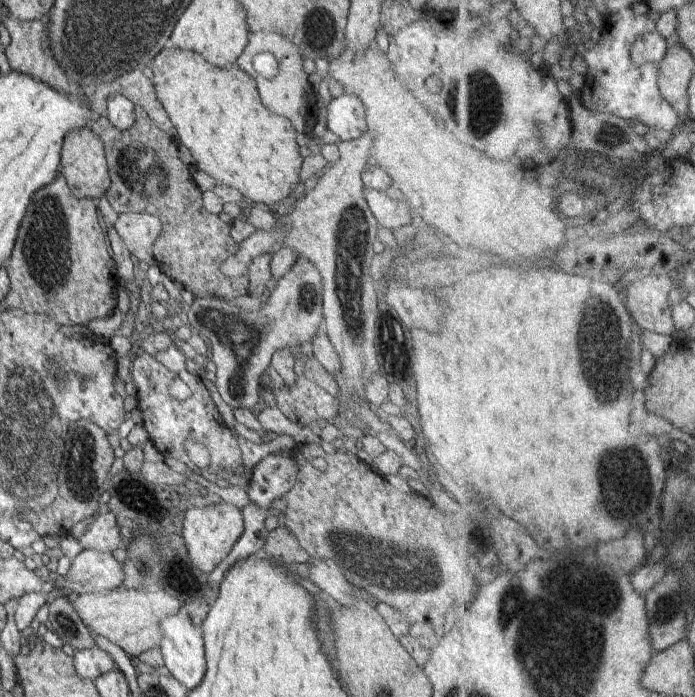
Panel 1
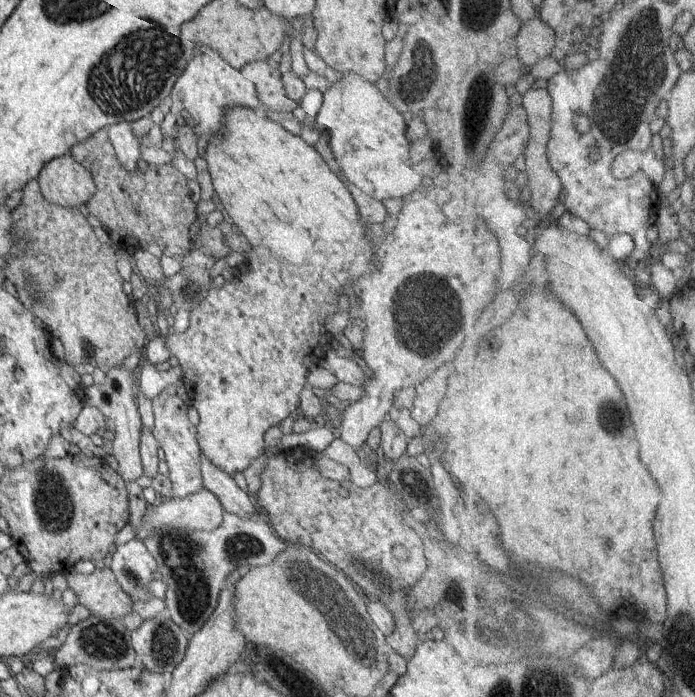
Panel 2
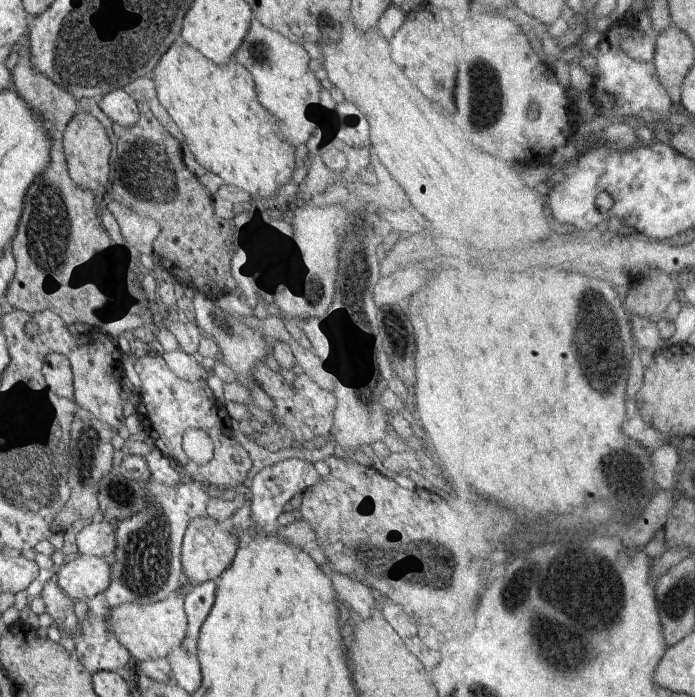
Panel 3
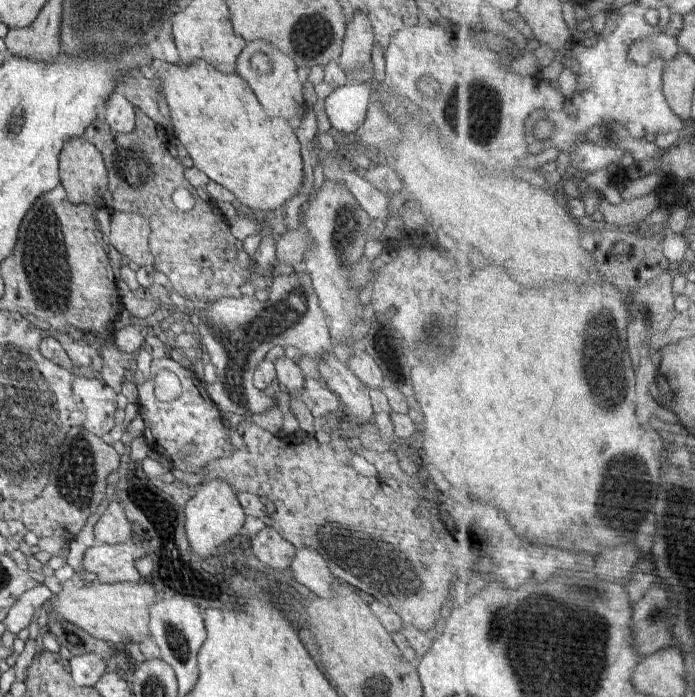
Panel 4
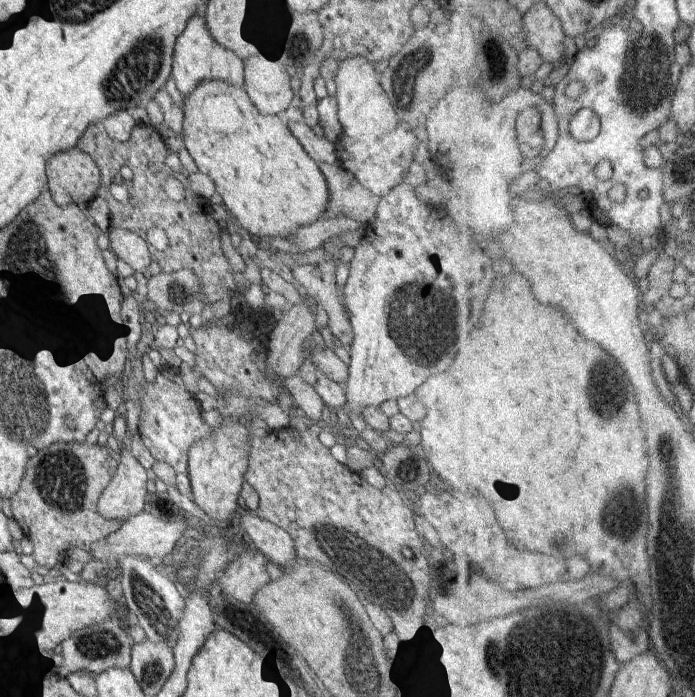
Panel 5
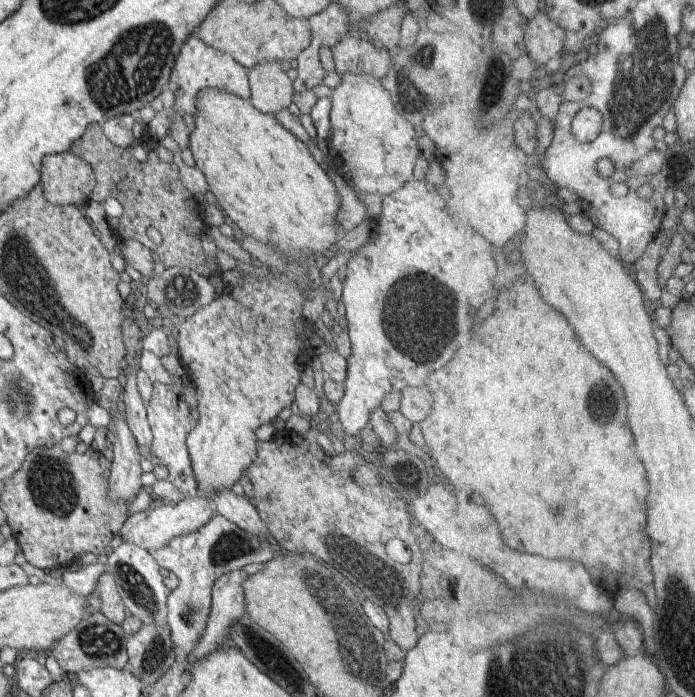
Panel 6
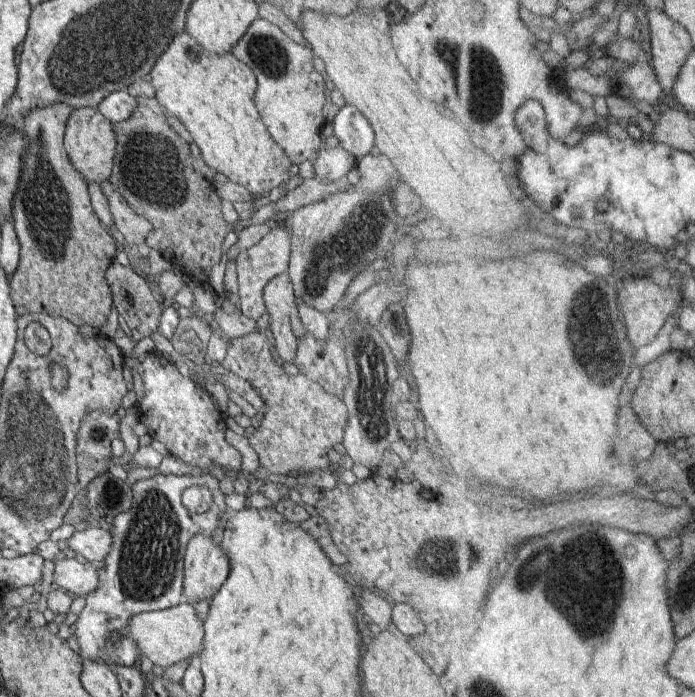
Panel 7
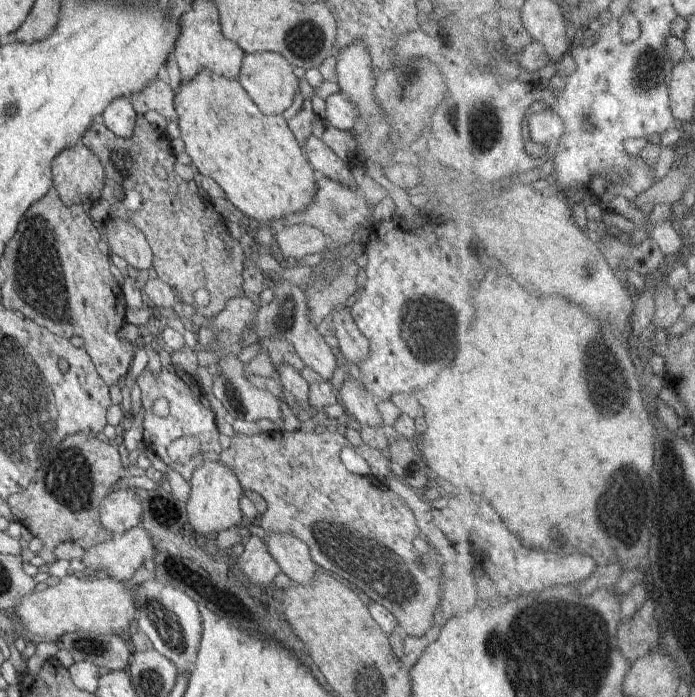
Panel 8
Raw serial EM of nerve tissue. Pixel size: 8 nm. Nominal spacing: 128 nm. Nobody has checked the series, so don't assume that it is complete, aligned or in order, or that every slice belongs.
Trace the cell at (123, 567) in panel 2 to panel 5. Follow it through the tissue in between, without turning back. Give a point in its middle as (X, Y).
(156, 601)

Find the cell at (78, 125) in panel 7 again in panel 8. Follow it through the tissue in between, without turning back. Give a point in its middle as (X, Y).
(78, 176)

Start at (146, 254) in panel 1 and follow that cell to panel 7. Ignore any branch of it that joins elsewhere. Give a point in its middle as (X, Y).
(135, 229)

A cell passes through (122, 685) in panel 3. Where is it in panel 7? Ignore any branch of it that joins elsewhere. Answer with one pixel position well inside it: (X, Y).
(98, 678)

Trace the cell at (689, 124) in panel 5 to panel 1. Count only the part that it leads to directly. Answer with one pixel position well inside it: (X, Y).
(678, 70)

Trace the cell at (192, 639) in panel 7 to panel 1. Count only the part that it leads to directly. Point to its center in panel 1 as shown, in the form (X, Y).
(132, 619)

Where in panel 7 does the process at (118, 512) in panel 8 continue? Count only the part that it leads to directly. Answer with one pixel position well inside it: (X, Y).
(94, 543)

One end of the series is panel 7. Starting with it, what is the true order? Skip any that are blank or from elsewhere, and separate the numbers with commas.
7, 3, 1, 4, 8, 5, 6, 2

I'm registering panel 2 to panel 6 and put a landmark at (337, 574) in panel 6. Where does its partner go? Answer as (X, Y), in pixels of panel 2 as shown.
(344, 578)

